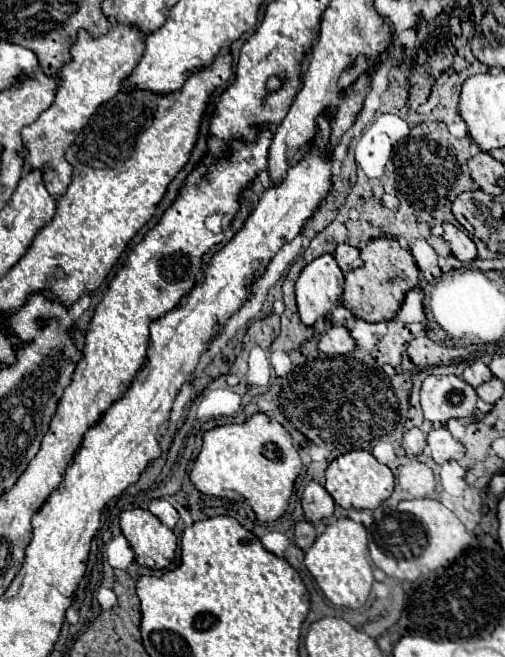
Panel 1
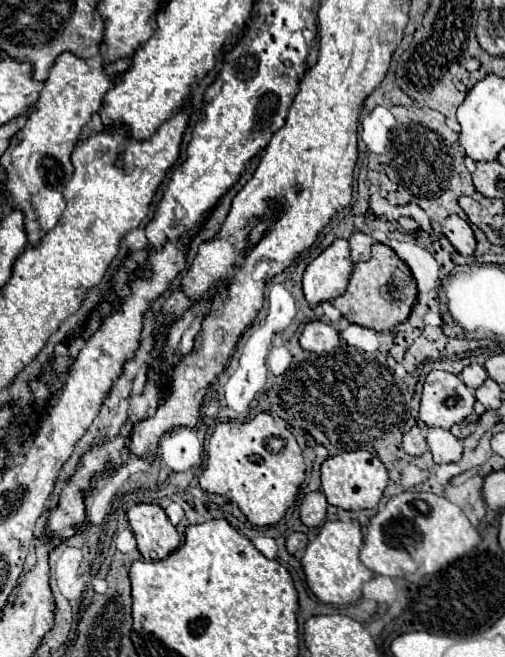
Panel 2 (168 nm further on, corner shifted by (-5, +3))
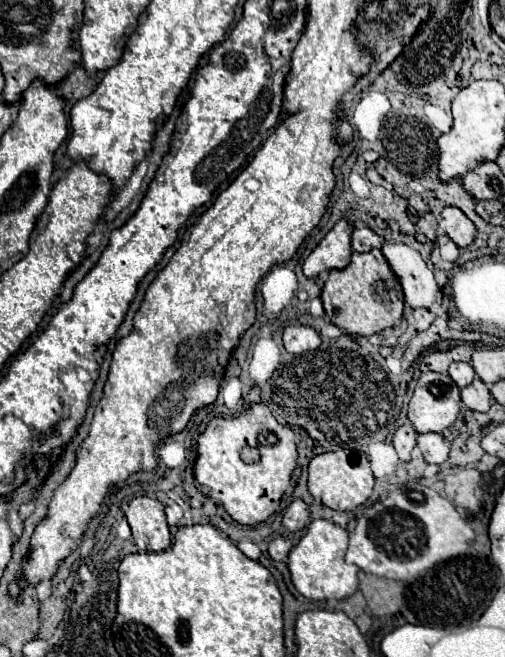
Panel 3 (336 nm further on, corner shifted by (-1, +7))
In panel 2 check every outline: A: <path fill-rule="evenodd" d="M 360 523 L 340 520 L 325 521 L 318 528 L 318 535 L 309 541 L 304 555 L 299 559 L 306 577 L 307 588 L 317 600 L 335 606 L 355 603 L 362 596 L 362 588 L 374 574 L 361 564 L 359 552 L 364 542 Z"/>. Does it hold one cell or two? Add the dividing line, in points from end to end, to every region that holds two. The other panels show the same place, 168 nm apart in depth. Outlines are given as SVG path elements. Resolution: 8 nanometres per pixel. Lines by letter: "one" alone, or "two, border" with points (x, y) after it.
A: one

